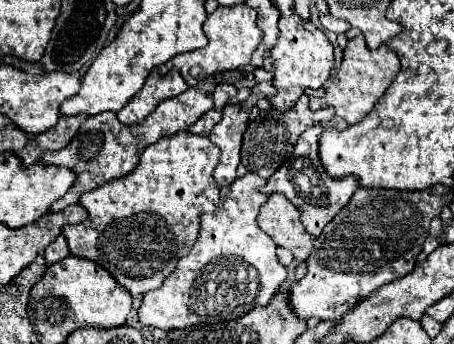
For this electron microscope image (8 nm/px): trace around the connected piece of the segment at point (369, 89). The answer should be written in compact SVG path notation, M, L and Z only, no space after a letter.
M363 36L349 40L347 48L343 50L343 62L339 66L339 74L325 88L325 96L322 98L325 99L326 107L333 106L335 114L347 120L349 124L361 122L373 110L377 98L381 98L381 92L387 90L397 70L399 70L399 58L397 52L393 52L389 46L383 44L377 50L369 50Z

